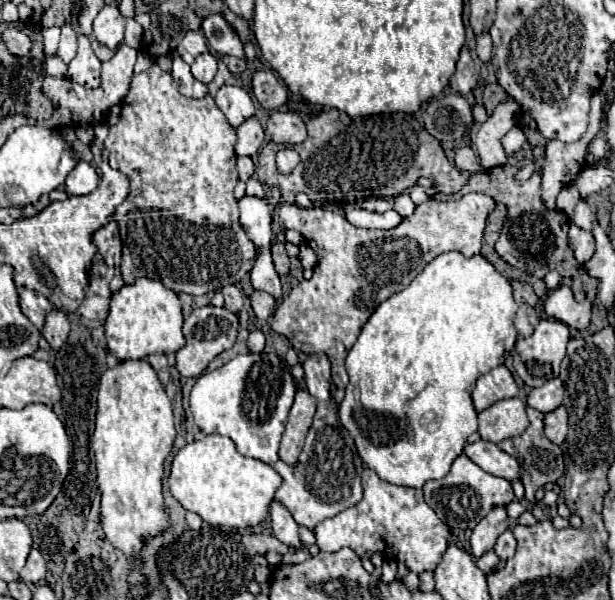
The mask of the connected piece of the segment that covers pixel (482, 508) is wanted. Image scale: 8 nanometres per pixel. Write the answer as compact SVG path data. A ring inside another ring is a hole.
M460 454L450 472L440 480L430 480L424 484L424 498L430 508L438 514L438 518L452 530L472 530L492 508L508 506L512 502L512 484L504 478L496 478L482 468L478 468L472 460Z

